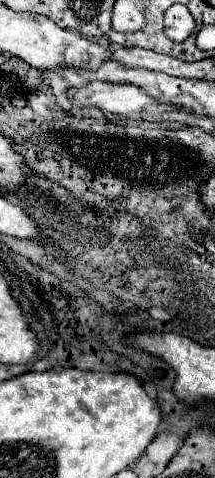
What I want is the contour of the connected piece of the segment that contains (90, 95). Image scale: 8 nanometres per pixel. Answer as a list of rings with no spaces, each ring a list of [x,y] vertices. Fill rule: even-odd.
[[[91,81],[83,89],[69,89],[67,95],[73,99],[75,107],[97,107],[115,115],[141,115],[157,105],[157,99],[151,97],[143,87],[125,83]]]

